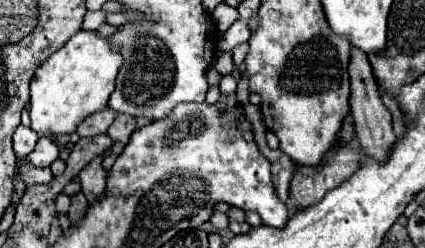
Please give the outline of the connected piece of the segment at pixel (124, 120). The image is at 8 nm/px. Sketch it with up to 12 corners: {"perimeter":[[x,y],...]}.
{"perimeter":[[118,115],[108,129],[112,141],[126,143],[136,131],[132,115]]}

